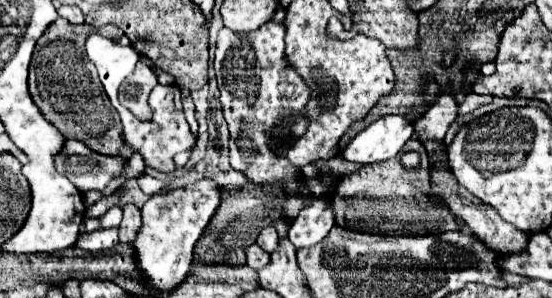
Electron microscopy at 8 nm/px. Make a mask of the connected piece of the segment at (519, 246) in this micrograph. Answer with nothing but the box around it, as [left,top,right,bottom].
[422,142,528,254]

